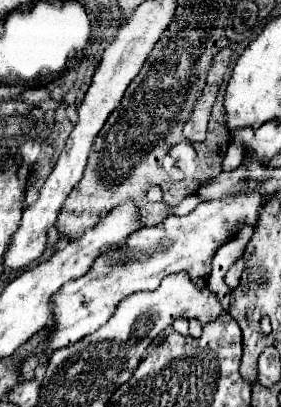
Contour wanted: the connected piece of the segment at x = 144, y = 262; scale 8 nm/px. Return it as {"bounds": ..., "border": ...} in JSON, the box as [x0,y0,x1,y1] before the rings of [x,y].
{"bounds":[17,190,265,382],"border":[[[245,190],[233,194],[231,198],[201,202],[193,212],[185,216],[167,216],[161,224],[151,228],[141,228],[141,232],[133,232],[129,240],[125,240],[125,248],[117,248],[111,254],[97,256],[93,268],[77,280],[71,280],[53,296],[53,310],[51,322],[47,330],[45,344],[41,344],[39,352],[31,352],[19,360],[17,372],[19,382],[27,382],[33,378],[37,366],[45,364],[49,356],[57,348],[65,348],[83,340],[97,328],[101,328],[111,314],[115,312],[117,304],[127,296],[143,290],[155,290],[159,282],[175,272],[187,272],[191,280],[197,284],[205,280],[211,272],[211,258],[221,244],[231,240],[241,226],[255,226],[259,206],[263,204],[265,196],[257,190]]]}

